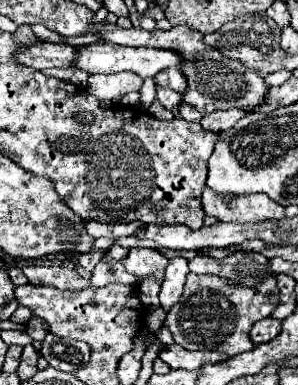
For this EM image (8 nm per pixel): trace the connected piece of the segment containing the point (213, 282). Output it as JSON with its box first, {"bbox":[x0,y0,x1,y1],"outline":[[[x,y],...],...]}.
{"bbox":[166,273,278,355],"outline":[[[188,273],[182,299],[176,303],[176,307],[172,307],[172,311],[168,311],[166,325],[172,331],[174,341],[188,351],[216,347],[218,353],[236,355],[254,349],[254,343],[250,341],[252,325],[270,317],[278,303],[278,281],[274,273],[268,273],[256,287],[236,285],[220,275]]]}

